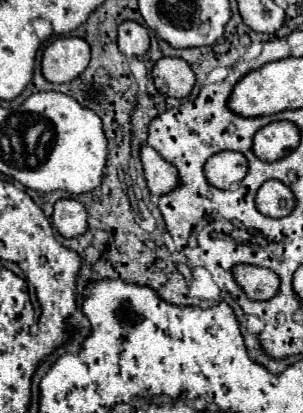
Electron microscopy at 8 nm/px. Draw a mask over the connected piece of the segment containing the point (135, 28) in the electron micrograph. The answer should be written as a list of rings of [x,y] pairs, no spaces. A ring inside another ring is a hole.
[[[124,22],[118,28],[118,46],[128,58],[144,56],[150,48],[148,28],[136,22]]]

